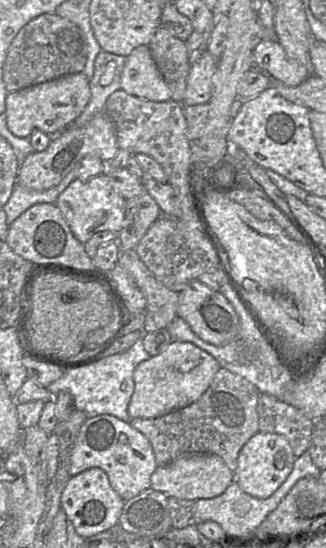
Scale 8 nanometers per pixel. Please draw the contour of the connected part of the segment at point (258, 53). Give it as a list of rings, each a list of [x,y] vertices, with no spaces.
[[[277,40],[260,41],[253,51],[254,64],[269,77],[289,87],[297,87],[308,77],[306,67],[290,58]]]

